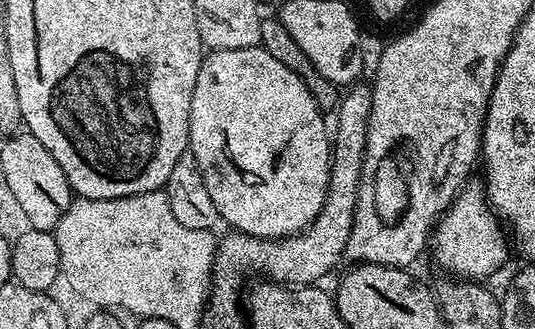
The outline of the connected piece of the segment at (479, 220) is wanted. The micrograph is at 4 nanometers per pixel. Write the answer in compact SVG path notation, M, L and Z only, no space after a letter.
M470 180L465 188L457 194L448 211L438 219L431 234L431 253L432 249L438 267L446 269L449 272L446 274L457 279L481 283L486 280L484 277L489 277L496 269L504 267L505 260L508 259L509 253L511 254L511 241L497 214L489 206L489 198L485 196L485 190L480 180Z

